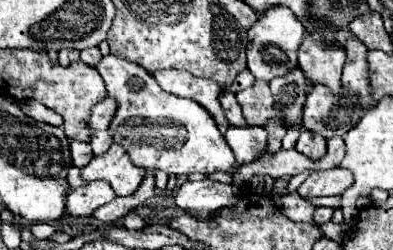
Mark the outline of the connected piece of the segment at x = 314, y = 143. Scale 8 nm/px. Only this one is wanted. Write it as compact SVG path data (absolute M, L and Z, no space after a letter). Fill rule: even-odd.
M301 130L301 136L297 140L297 146L295 146L301 154L309 156L311 160L319 160L325 156L327 152L327 146L325 146L325 138L319 136L319 134L313 134L309 130Z

